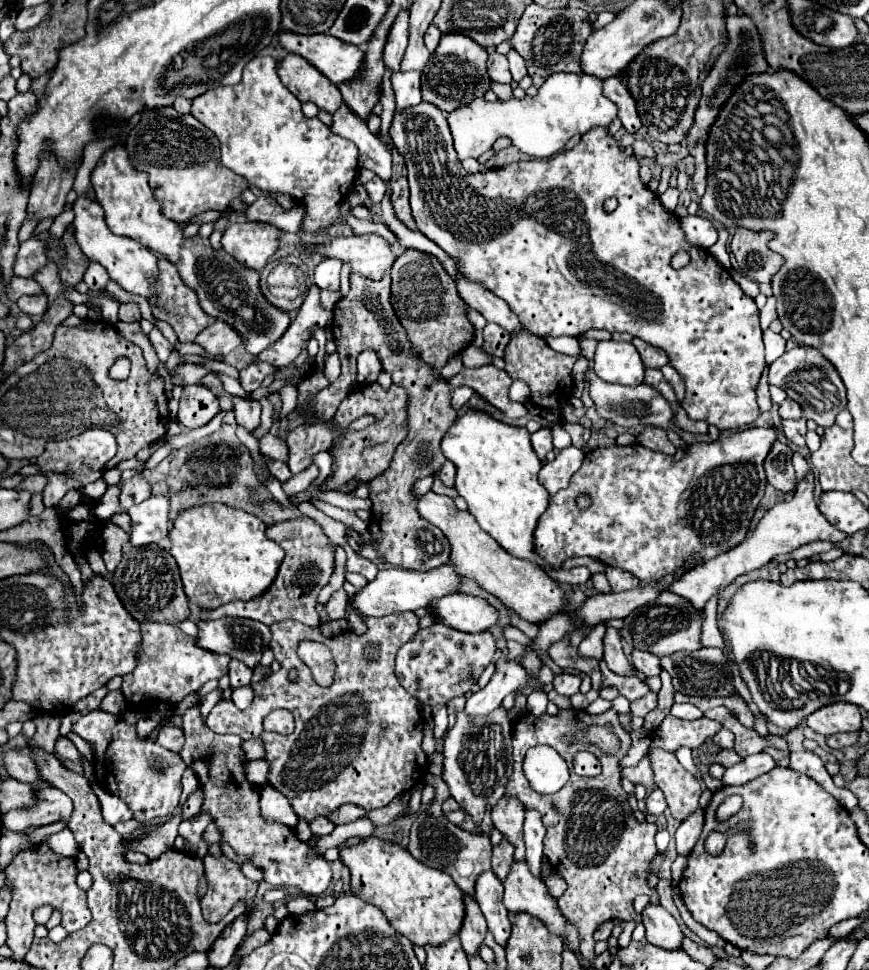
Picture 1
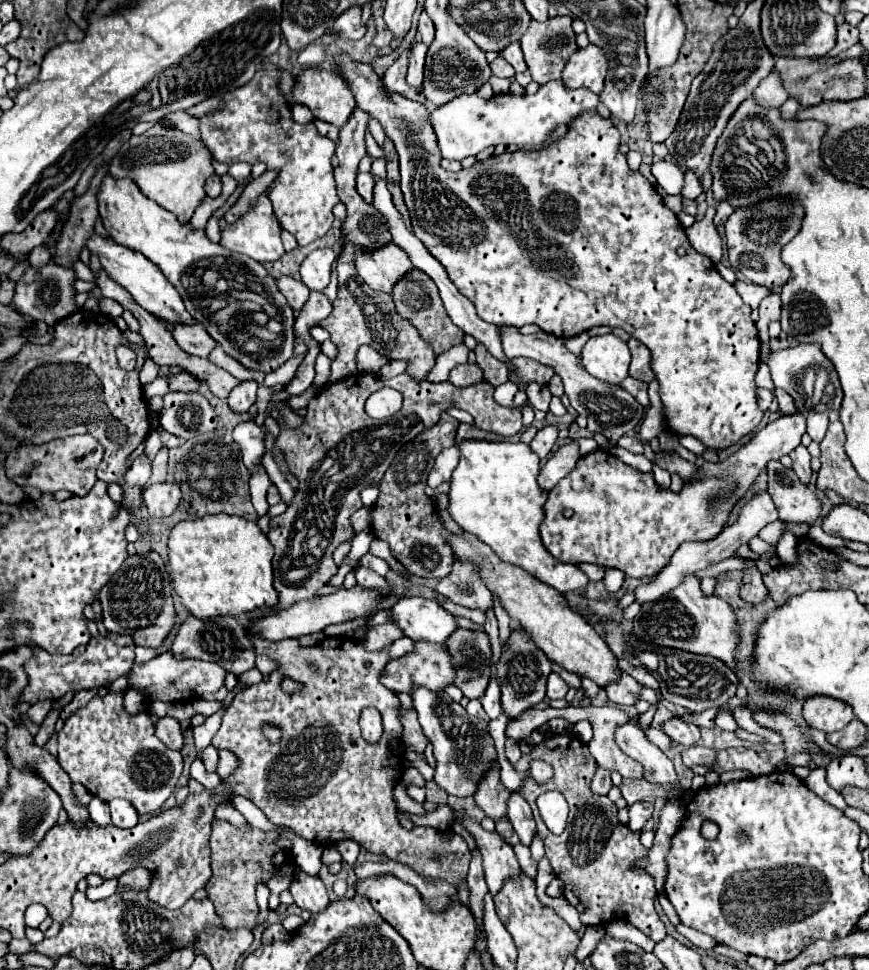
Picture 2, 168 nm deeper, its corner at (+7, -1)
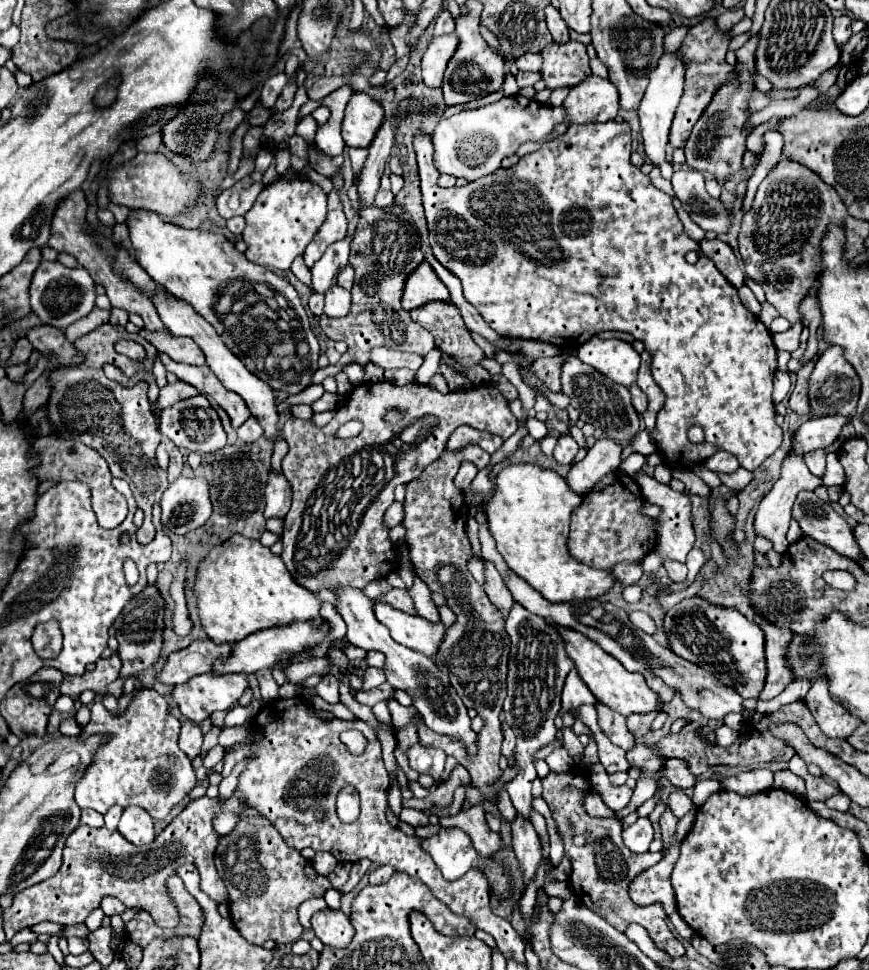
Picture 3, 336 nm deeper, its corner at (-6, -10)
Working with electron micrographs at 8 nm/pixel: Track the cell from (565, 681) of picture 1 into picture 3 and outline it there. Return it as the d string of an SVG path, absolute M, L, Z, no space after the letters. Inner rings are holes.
M573 668L565 680L565 688L563 688L563 710L573 710L577 706L583 704L595 704L595 696L591 694L591 690L583 684L583 680L579 678L579 672Z

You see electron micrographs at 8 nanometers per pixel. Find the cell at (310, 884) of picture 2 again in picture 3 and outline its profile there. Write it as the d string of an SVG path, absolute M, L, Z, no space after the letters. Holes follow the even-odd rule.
M321 910L313 914L313 932L315 936L331 948L347 948L353 940L353 926L341 910Z

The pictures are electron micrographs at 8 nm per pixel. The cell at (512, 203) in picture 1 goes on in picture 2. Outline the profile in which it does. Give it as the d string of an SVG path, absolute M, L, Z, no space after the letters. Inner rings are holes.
M338 53L334 55L334 63L338 67L338 75L346 81L350 93L354 95L356 103L360 109L364 109L366 113L370 113L370 117L376 117L384 131L386 137L392 139L396 153L400 157L400 173L402 173L402 193L404 193L404 201L408 205L410 217L412 217L412 231L414 235L426 245L426 249L430 249L430 253L444 265L448 277L452 279L452 283L458 287L458 291L468 297L474 305L476 305L476 313L484 319L490 321L494 325L514 325L514 327L522 327L526 323L534 323L538 325L542 331L568 339L574 335L580 335L596 325L606 325L606 327L620 327L624 329L630 337L638 339L640 343L644 343L650 353L652 353L652 369L656 373L656 379L660 383L660 397L664 403L664 415L666 415L666 425L668 431L674 435L694 435L696 439L700 439L706 447L714 447L714 449L724 449L730 447L734 443L738 443L746 433L754 431L762 419L762 411L756 403L756 385L754 385L754 375L758 371L758 353L760 353L760 339L756 333L756 325L750 319L750 305L746 305L740 295L736 293L734 285L728 283L714 267L714 263L696 253L696 249L692 249L690 241L684 235L684 227L680 225L678 217L662 203L662 197L658 195L658 191L652 187L652 183L642 177L638 171L632 171L626 163L626 155L620 153L620 133L618 129L612 125L610 119L602 119L598 113L582 113L582 117L578 117L578 121L574 121L574 125L568 127L568 135L556 143L546 145L544 149L538 151L514 151L514 153L504 153L498 157L490 157L486 161L476 161L470 169L462 169L460 173L450 173L446 169L442 169L440 161L440 147L436 141L436 133L434 127L430 123L430 113L426 109L424 103L406 99L404 95L398 93L390 93L382 79L374 73L374 69L366 63L360 61L352 61L352 57L348 53ZM684 247L686 255L678 257L676 249Z

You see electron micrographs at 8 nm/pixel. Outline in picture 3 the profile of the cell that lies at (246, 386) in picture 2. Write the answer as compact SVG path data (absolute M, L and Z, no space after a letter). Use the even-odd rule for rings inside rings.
M251 416L251 418L237 430L237 434L239 434L239 438L241 438L245 444L251 444L251 442L255 442L255 440L263 434L263 428L261 428L259 422Z

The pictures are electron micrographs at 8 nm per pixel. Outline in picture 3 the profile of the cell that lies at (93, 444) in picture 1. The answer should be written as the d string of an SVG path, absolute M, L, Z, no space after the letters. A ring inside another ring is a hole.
M55 434L51 436L43 436L37 438L33 444L33 452L41 456L41 464L35 468L35 474L39 478L39 482L51 480L51 482L63 482L63 480L79 480L85 482L91 488L93 494L93 510L97 514L97 520L103 528L117 528L125 516L127 516L127 500L123 498L123 494L119 494L113 486L111 486L111 472L109 466L105 462L105 458L87 448L83 442L79 440L63 440Z

